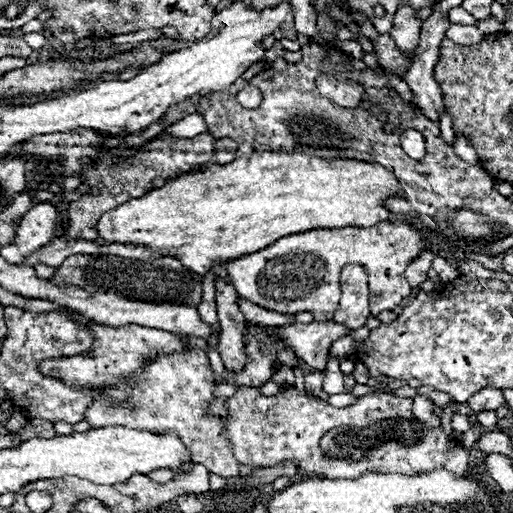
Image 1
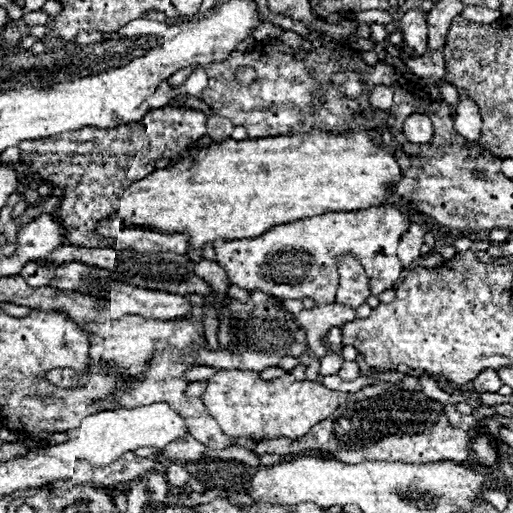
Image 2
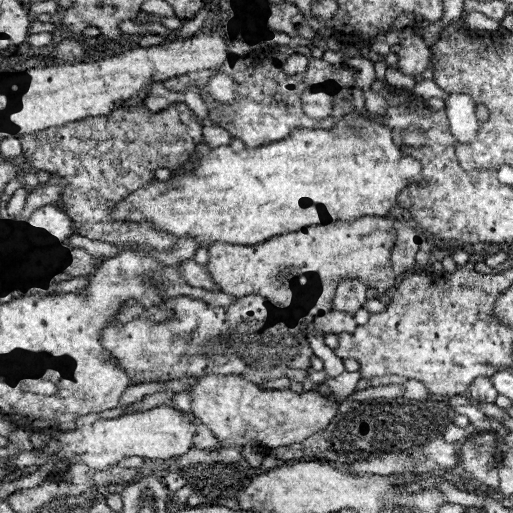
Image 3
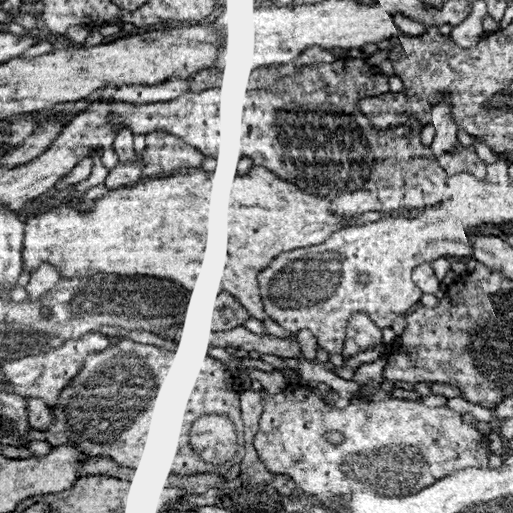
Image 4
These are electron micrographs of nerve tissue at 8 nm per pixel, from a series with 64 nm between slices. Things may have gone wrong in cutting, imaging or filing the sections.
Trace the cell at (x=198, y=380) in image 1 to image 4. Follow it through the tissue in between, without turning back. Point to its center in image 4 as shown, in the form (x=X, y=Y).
(x=115, y=405)

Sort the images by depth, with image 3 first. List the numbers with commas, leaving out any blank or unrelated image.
3, 2, 1, 4

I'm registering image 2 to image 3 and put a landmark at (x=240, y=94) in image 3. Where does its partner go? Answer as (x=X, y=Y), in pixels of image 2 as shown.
(x=242, y=84)

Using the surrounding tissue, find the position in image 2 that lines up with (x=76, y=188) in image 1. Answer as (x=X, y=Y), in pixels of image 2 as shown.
(x=70, y=194)

